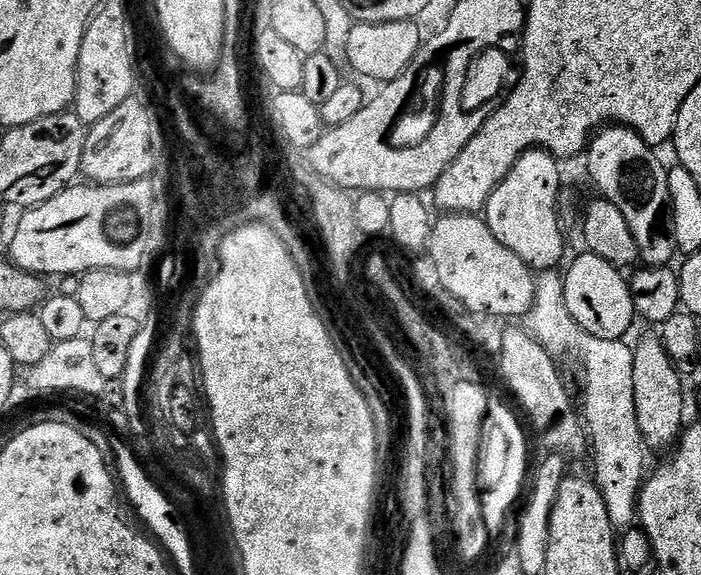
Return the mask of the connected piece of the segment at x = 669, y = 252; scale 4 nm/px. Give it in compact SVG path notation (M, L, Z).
M604 126L591 137L590 143L586 149L586 157L588 156L588 176L600 187L599 195L603 197L603 199L609 200L614 206L618 206L618 210L622 210L622 215L626 217L626 223L630 226L630 234L634 234L634 242L638 242L640 260L649 268L663 268L673 263L671 261L672 255L677 255L678 249L676 247L676 240L672 237L672 214L670 211L672 195L670 194L670 186L668 185L668 168L666 164L663 164L652 152L655 152L653 145L647 144L647 142L645 142L645 140L632 128Z

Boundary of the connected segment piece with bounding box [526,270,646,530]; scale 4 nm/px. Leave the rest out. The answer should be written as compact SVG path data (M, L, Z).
M549 270L539 273L536 276L536 297L532 303L532 308L526 317L526 331L536 339L542 347L553 358L561 358L560 356L573 356L578 363L584 364L584 373L581 374L580 380L584 383L584 408L582 404L582 420L586 425L586 436L590 441L590 452L592 448L592 466L596 470L594 482L600 488L602 498L606 502L606 514L610 514L610 522L613 529L628 530L637 523L638 509L640 506L640 490L644 487L646 479L646 471L644 472L644 452L646 453L646 445L642 438L642 430L638 430L638 410L634 406L634 354L632 353L633 345L624 340L607 340L606 338L594 338L594 334L586 334L586 330L582 330L582 326L578 326L578 322L574 322L574 318L570 314L570 310L566 310L566 302L564 301L564 278L559 271Z

